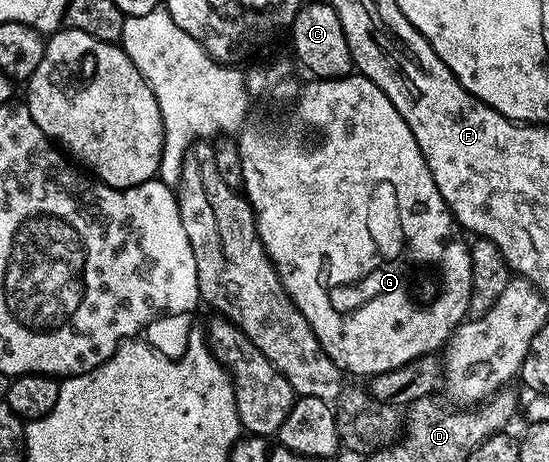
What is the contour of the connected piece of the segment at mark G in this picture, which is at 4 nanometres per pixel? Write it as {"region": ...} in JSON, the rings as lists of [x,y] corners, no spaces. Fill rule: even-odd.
{"region":[[[353,73],[345,75],[343,79],[313,78],[303,86],[308,90],[308,95],[300,95],[304,99],[304,115],[308,118],[308,123],[312,123],[312,127],[320,127],[320,131],[324,131],[324,143],[320,143],[320,147],[300,147],[300,143],[284,143],[284,139],[276,139],[276,135],[260,135],[260,131],[248,131],[244,126],[241,127],[238,134],[244,138],[244,143],[236,143],[236,148],[242,157],[242,194],[256,214],[258,237],[275,265],[286,293],[314,329],[314,337],[318,337],[330,361],[334,361],[341,372],[349,376],[373,377],[405,366],[423,355],[439,352],[454,329],[464,322],[472,292],[470,247],[467,242],[459,243],[456,240],[462,235],[461,228],[453,219],[442,193],[438,193],[434,177],[430,177],[422,149],[418,149],[418,141],[414,141],[414,133],[410,133],[410,125],[406,125],[402,113],[394,109],[390,97],[386,97],[386,93],[382,93],[382,89],[374,85],[374,81],[370,81],[365,75]]]}

